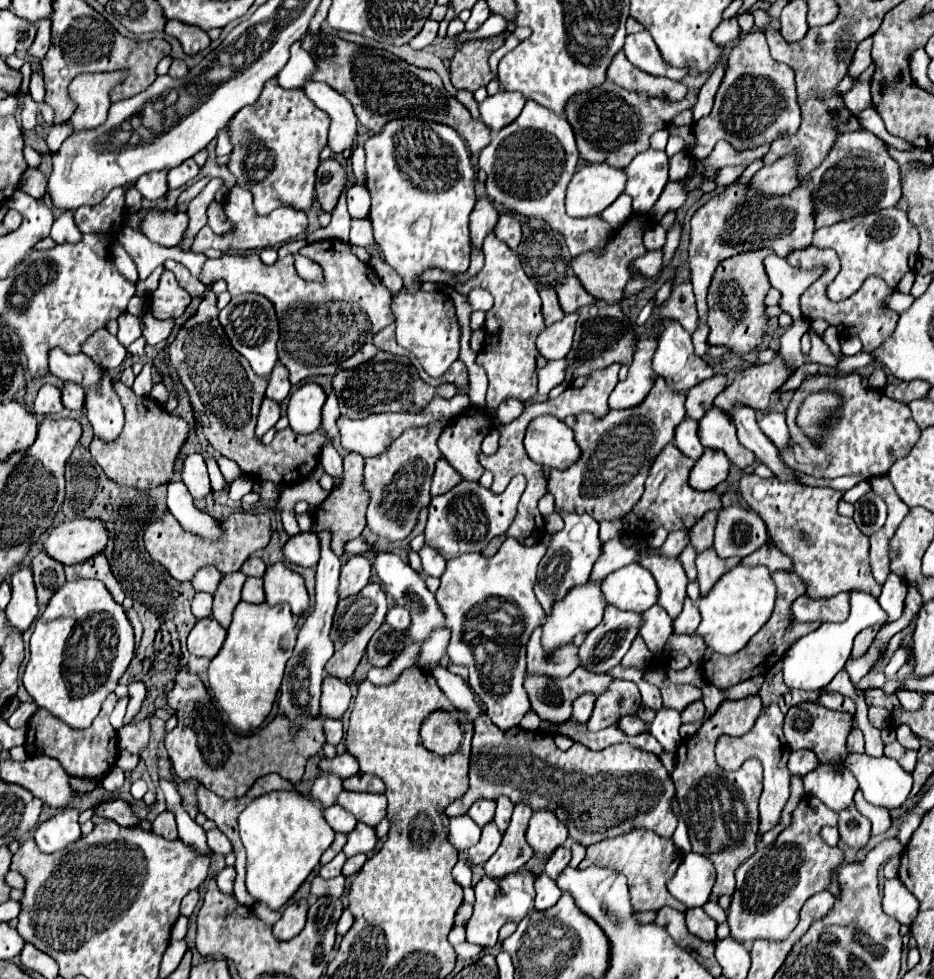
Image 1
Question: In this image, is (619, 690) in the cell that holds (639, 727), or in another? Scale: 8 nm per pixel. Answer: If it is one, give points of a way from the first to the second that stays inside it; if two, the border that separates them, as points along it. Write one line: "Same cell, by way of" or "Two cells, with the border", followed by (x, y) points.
Two cells, with the border (617, 723), (624, 716), (636, 714)

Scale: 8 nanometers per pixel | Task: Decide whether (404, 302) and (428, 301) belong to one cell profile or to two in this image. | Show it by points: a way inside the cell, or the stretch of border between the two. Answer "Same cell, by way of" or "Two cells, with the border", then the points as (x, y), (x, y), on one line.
Same cell, by way of (418, 309)

